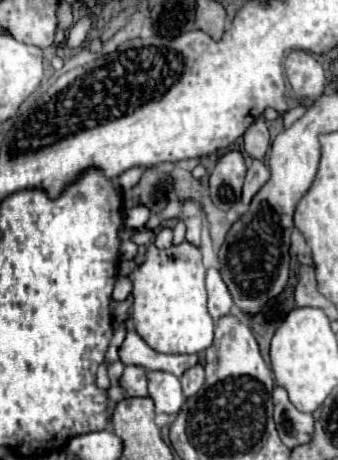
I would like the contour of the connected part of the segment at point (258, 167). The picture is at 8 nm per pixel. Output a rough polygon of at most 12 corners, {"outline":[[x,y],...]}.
{"outline":[[254,160],[248,168],[242,202],[248,206],[268,182],[264,162]]}

